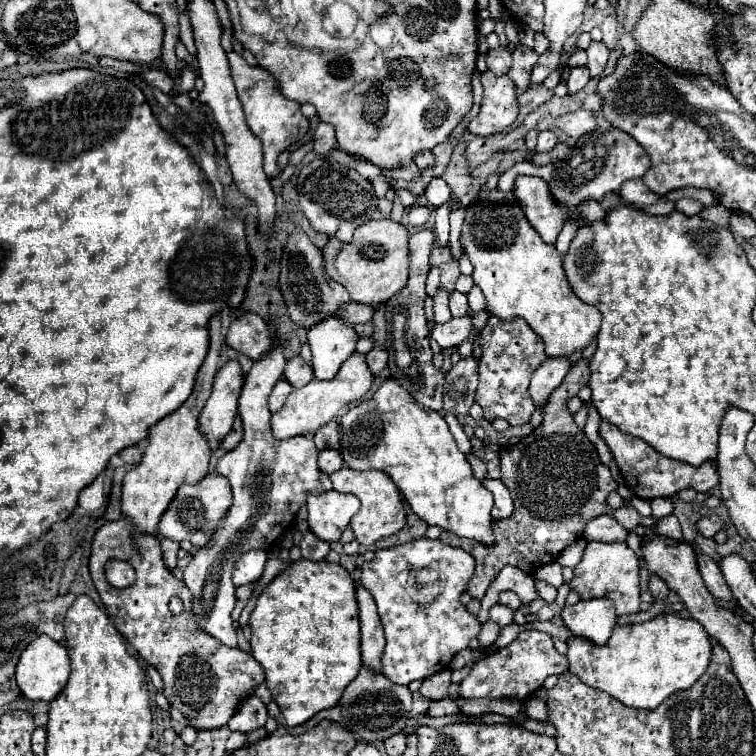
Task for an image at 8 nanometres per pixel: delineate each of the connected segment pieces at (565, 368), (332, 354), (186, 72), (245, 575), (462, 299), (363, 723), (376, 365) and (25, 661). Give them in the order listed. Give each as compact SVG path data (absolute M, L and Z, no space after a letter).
M546 359L532 375L530 381L530 397L536 407L542 407L550 393L564 381L566 373L570 371L570 361L560 359Z
M326 317L308 329L312 369L316 379L334 379L342 363L354 353L358 335L340 317Z
M186 65L180 75L180 93L188 93L190 89L194 89L194 79L196 79L196 73Z
M250 549L246 551L234 565L234 571L232 571L232 583L236 587L240 585L248 585L248 583L254 583L262 571L264 571L264 563L268 559L268 553L264 549Z
M454 291L454 293L450 295L450 311L452 311L454 317L460 317L460 315L468 313L468 301L466 301L466 295Z
M362 665L358 677L348 683L348 687L342 691L338 709L344 717L342 725L348 727L360 741L376 743L384 741L386 737L402 731L406 727L406 721L410 717L412 709L412 693L404 685L394 685L392 681L386 681L382 673L374 673L370 667Z
M374 347L368 355L366 355L366 365L368 365L368 369L370 369L370 373L382 373L384 369L386 369L386 363L388 363L388 353L386 353L386 349L382 349L382 347Z
M46 635L36 637L20 655L20 661L16 665L16 683L22 691L22 695L26 699L44 699L44 701L52 701L66 685L70 675L70 661L68 661L68 653L66 647L62 647L60 643L52 641Z

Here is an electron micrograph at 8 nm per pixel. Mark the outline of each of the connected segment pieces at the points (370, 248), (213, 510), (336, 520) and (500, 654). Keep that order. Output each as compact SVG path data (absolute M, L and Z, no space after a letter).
M390 219L368 221L354 231L350 243L328 237L322 257L326 273L346 287L352 301L378 305L388 301L408 281L408 231L402 223L394 223Z
M210 473L206 475L204 479L200 479L198 483L194 485L180 485L182 489L176 491L174 499L170 501L168 509L164 511L164 515L160 517L160 523L158 523L158 533L164 537L164 539L170 539L170 541L184 541L188 539L192 545L196 547L202 547L206 545L206 541L214 535L214 529L216 529L216 523L220 521L220 517L226 513L226 507L230 507L230 483L224 481L222 475L216 475L216 473Z
M340 491L308 493L308 525L310 531L322 541L334 543L340 539L342 531L350 525L350 519L360 509L358 497Z
M522 631L508 647L494 651L480 661L474 663L468 677L460 683L460 695L464 699L488 697L488 699L528 699L538 687L542 687L544 679L550 675L560 675L568 671L568 661L554 649L554 643L548 633L542 631Z

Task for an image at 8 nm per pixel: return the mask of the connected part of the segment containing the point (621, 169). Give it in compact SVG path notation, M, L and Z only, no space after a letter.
M596 129L596 131L582 135L582 139L578 143L580 143L578 147L572 147L572 153L568 159L562 159L562 161L556 161L550 165L542 165L542 167L534 165L530 161L522 161L510 169L510 175L542 177L548 183L554 201L562 209L574 211L584 201L590 201L590 199L602 201L608 193L618 191L624 181L642 177L650 169L650 157L646 155L646 151L628 133L624 133L620 129L610 129L610 131Z

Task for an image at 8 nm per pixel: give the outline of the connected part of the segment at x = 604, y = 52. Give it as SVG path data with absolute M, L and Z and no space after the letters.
M592 41L590 47L586 49L588 53L588 69L590 69L590 75L592 77L598 77L602 71L604 71L604 65L608 61L608 49L602 41Z

